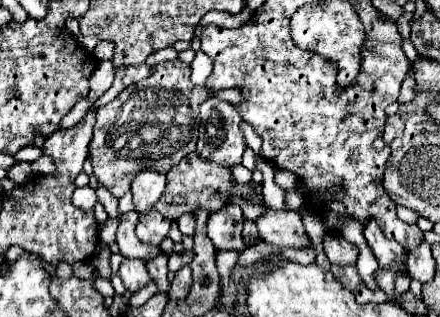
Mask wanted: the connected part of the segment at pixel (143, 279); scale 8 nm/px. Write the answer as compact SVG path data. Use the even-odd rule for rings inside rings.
M124 260L120 264L120 278L122 278L126 290L130 290L130 292L144 288L152 280L144 260Z

